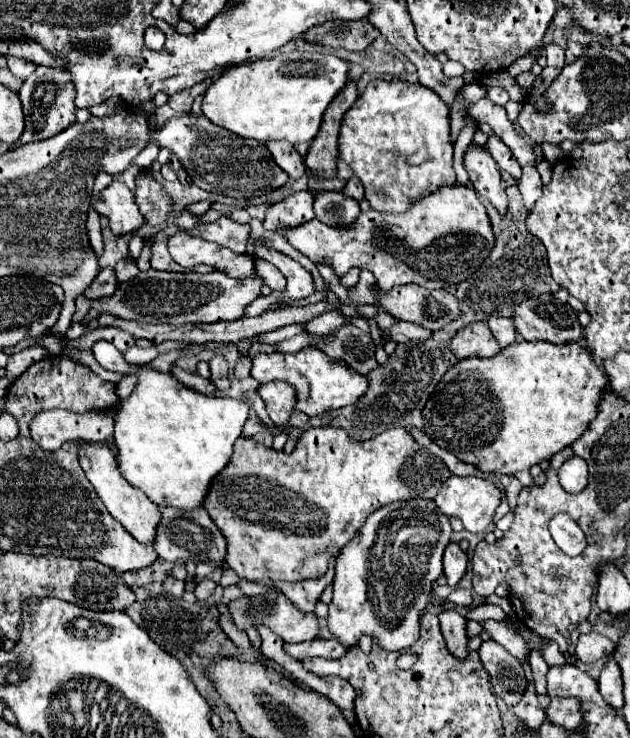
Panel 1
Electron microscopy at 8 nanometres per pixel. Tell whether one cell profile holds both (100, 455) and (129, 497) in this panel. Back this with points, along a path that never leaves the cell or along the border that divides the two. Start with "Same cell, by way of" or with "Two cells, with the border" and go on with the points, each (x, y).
Same cell, by way of (111, 478)

